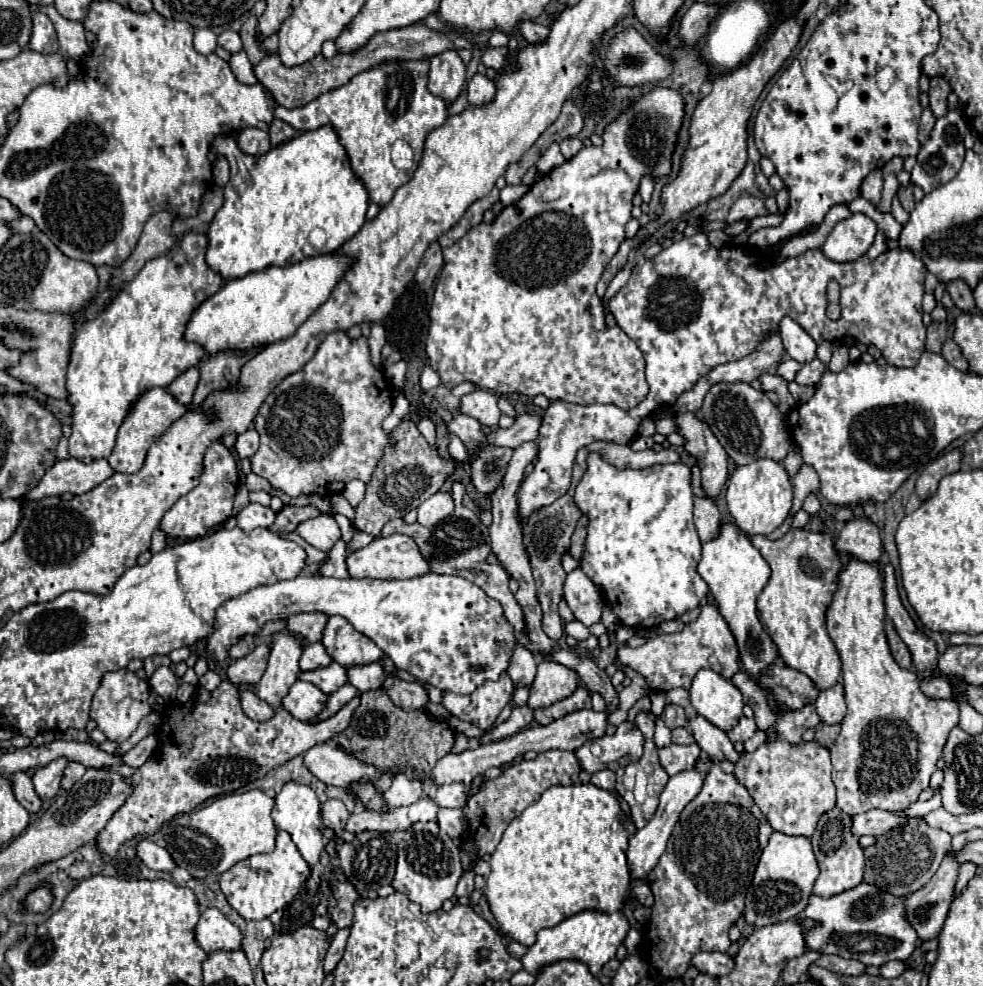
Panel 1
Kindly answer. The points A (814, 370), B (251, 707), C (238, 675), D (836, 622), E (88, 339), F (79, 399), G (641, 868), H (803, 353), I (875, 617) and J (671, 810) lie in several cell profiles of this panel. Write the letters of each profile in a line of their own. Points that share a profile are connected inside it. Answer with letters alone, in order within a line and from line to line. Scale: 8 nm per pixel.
A
B
C
D I
E F
G J
H

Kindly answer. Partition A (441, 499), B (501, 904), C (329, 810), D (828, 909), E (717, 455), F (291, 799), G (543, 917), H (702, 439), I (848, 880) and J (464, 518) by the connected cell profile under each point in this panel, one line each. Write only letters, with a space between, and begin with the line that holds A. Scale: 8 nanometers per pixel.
A
B G
C
D
E H
F
I
J

